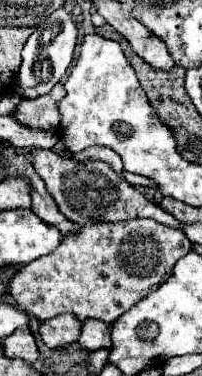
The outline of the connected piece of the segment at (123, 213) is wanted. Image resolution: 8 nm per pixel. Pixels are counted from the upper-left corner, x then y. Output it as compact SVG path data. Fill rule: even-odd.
M33 148L31 158L33 168L47 184L47 190L55 198L61 214L71 222L85 224L85 222L119 222L131 218L151 218L159 224L181 228L181 222L175 216L161 210L135 186L117 178L117 174L113 174L113 170L103 162L73 162L71 158L63 158L53 150L41 150L41 148Z

